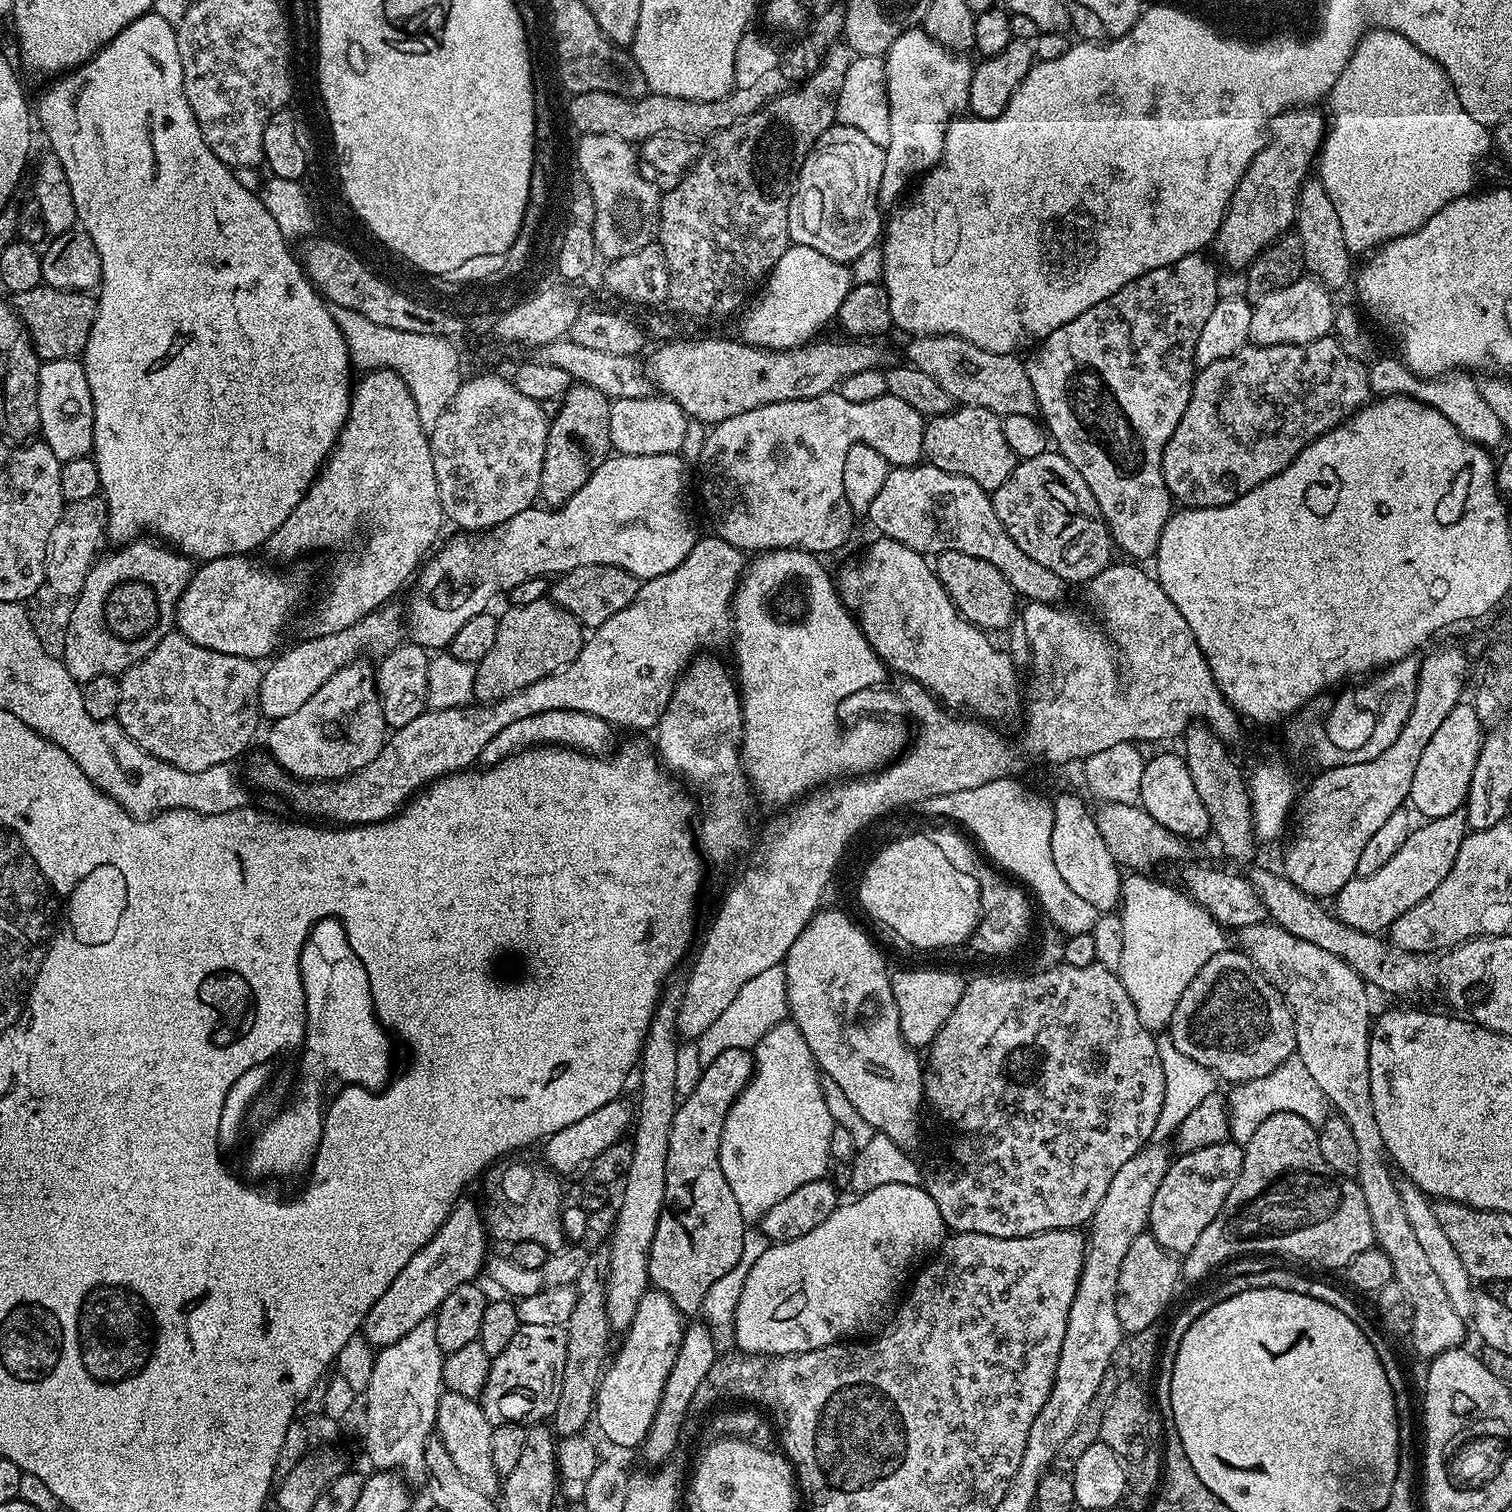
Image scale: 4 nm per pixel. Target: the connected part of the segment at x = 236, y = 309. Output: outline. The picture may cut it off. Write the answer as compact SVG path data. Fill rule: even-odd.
M148 11L144 16L140 16L126 30L122 30L118 35L104 45L95 56L80 65L79 68L71 69L56 80L40 96L40 105L35 105L34 112L38 117L38 124L44 127L44 136L52 143L50 148L51 155L58 158L62 164L62 170L66 170L66 182L70 182L70 195L74 198L74 210L79 227L84 229L86 234L94 241L94 246L98 250L98 258L102 262L102 278L96 301L96 317L94 326L90 326L90 338L86 338L86 346L82 353L82 363L86 370L86 382L90 382L90 398L94 402L94 438L92 439L91 455L98 466L98 478L100 479L100 492L105 503L108 505L108 524L106 536L113 540L113 545L123 546L129 544L131 540L137 539L141 534L155 534L165 545L171 546L175 551L181 552L183 556L191 558L196 562L205 560L217 560L223 556L242 556L252 554L256 547L267 545L268 540L286 522L286 514L302 502L306 490L316 480L324 461L328 459L336 440L340 436L340 431L344 429L344 424L348 421L348 407L352 401L352 389L354 387L354 365L348 358L348 347L344 341L342 330L332 317L332 308L326 303L323 296L316 290L315 284L308 278L308 273L304 271L301 261L291 252L289 241L284 239L282 230L278 230L278 222L270 218L266 206L262 206L259 195L252 192L239 180L237 173L228 165L224 164L216 157L214 150L206 146L206 138L190 110L190 102L186 102L184 93L184 83L182 82L182 62L178 58L178 42L176 41L176 29L169 20L162 18L156 11Z

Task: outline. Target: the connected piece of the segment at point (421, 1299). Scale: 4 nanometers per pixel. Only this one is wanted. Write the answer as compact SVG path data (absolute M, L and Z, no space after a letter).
M461 1199L457 1203L434 1238L430 1238L430 1242L426 1242L426 1246L422 1246L422 1250L418 1250L418 1254L414 1254L406 1266L402 1266L402 1274L390 1282L390 1290L386 1290L386 1294L382 1294L382 1298L370 1306L362 1325L362 1336L373 1349L379 1350L398 1342L398 1338L410 1334L418 1322L435 1317L450 1290L473 1283L476 1275L485 1271L490 1256L490 1237L477 1201L475 1204L468 1199Z

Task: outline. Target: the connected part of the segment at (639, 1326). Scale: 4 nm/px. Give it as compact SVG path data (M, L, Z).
M649 1290L638 1302L638 1310L627 1332L623 1333L620 1349L616 1357L611 1357L610 1363L604 1368L600 1377L600 1386L596 1389L596 1403L594 1405L594 1424L600 1427L600 1432L612 1444L620 1448L639 1449L644 1443L646 1434L654 1422L654 1414L660 1405L662 1390L666 1388L666 1378L670 1378L670 1370L678 1358L680 1343L686 1331L682 1323L682 1313L666 1298L666 1294Z

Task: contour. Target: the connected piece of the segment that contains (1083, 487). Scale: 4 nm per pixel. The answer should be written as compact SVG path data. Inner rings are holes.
M1049 450L1038 454L1038 458L1020 460L1010 478L1006 478L1006 482L1002 482L1002 486L991 493L991 498L998 522L1002 522L1006 534L1010 534L1010 538L1014 538L1023 552L1034 558L1034 562L1046 566L1046 570L1054 570L1054 574L1058 574L1058 578L1069 585L1087 585L1102 569L1113 563L1114 541L1108 531L1108 523L1100 512L1094 494L1090 494L1086 478L1074 470L1061 452Z

